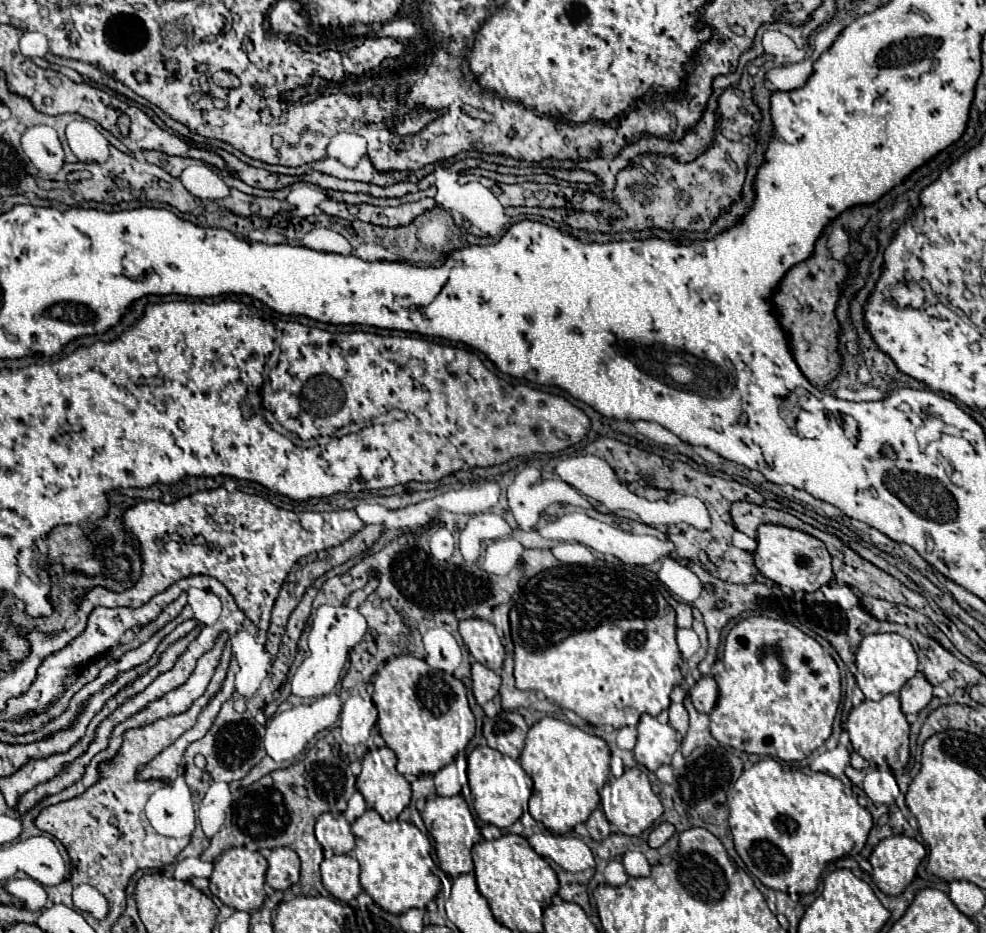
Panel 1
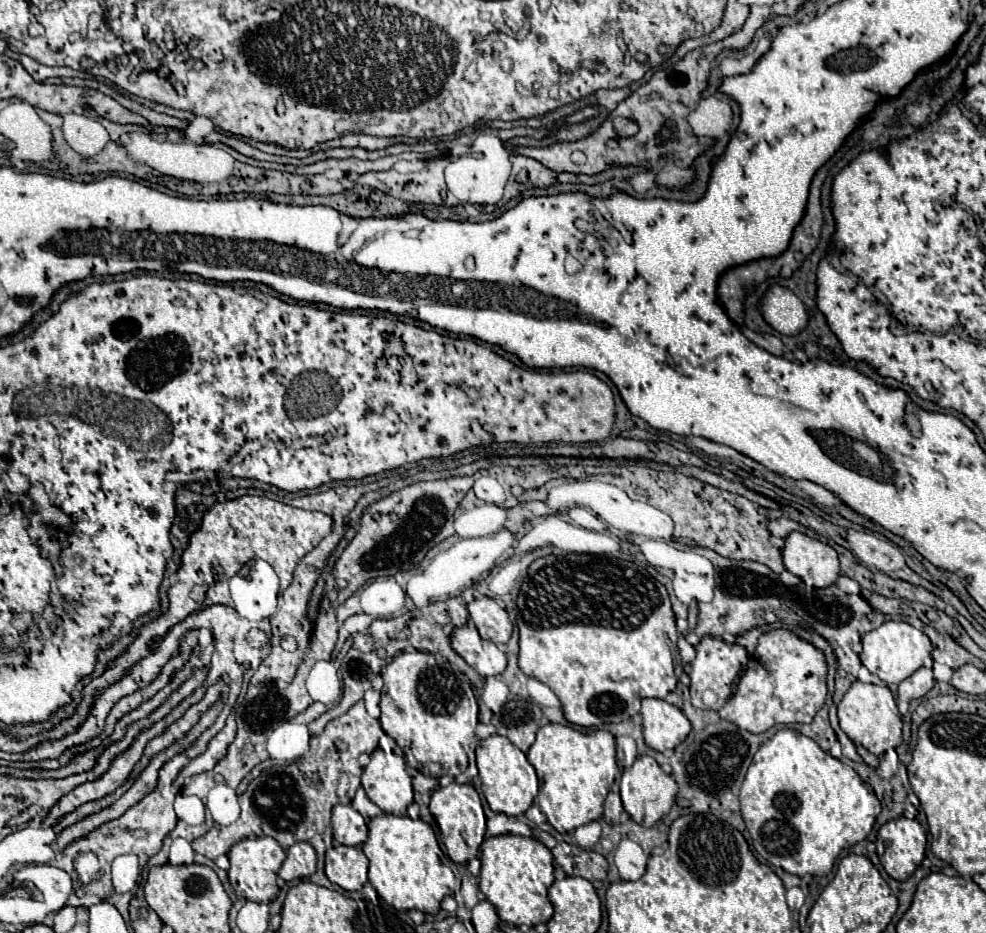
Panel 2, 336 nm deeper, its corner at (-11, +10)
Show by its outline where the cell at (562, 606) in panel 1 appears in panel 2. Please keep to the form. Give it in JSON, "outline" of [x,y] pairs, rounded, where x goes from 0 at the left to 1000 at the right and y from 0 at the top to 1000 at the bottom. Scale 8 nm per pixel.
{"outline":[[[598,594],[542,600],[525,637],[523,669],[527,673],[527,718],[564,742],[572,767],[580,776],[596,780],[639,772],[649,763],[651,748],[675,748],[688,733],[688,675],[677,632],[641,600]]]}

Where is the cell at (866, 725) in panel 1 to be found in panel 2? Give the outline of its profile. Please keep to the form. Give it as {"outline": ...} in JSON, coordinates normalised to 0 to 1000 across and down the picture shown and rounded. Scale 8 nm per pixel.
{"outline":[[[866,731],[850,755],[852,780],[862,789],[866,797],[874,797],[888,810],[895,810],[905,802],[911,802],[915,795],[915,765],[909,757],[909,746],[901,735],[886,735]]]}

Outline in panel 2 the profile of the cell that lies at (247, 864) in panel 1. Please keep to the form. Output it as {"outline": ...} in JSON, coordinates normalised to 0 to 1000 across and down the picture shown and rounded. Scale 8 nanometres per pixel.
{"outline":[[[247,898],[241,905],[237,905],[231,913],[231,922],[233,922],[231,943],[239,960],[256,965],[256,967],[268,967],[268,969],[276,967],[284,956],[280,947],[280,939],[288,920],[290,915],[278,898]]]}

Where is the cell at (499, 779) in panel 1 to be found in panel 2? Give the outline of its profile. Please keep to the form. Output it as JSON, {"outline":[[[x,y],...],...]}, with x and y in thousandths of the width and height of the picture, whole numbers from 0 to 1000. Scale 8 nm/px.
{"outline":[[[501,787],[489,793],[483,802],[483,819],[485,834],[489,836],[489,849],[501,870],[509,870],[513,875],[525,875],[540,864],[547,848],[544,825],[535,817],[533,808],[527,802],[523,802],[515,791]]]}

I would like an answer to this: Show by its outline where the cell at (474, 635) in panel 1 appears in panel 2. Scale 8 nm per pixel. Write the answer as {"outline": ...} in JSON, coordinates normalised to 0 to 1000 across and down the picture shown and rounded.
{"outline":[[[485,641],[475,647],[477,662],[481,665],[487,682],[501,690],[513,690],[519,682],[519,667],[509,650],[499,641]]]}

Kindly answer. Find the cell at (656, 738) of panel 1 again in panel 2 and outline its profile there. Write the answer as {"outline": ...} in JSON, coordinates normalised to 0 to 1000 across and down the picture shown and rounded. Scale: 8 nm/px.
{"outline":[[[682,740],[675,748],[651,748],[651,780],[653,780],[653,795],[657,802],[665,806],[682,804],[696,793],[700,787],[700,772],[692,765],[694,759],[693,745]]]}

